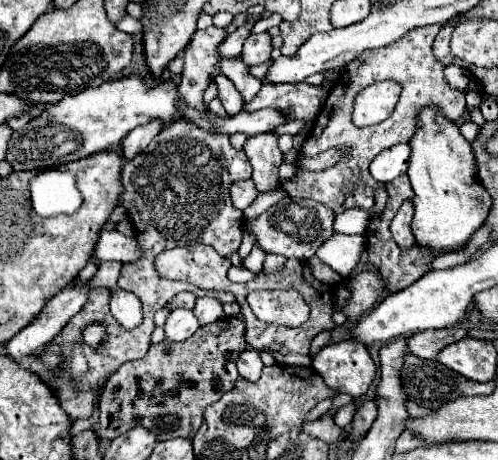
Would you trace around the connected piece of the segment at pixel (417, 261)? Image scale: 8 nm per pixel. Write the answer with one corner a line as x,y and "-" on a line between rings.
407,174
395,178
391,184
387,184
387,192
389,192
389,200
387,200
387,206
381,214
381,218
377,216
375,220
371,220
369,228
367,228
367,254
369,254
369,260
371,264
377,268
377,272
383,276
385,284
387,284
387,290
391,292
399,292
407,286
411,286
413,282
417,282
425,272
429,272
429,264
431,260
435,258
435,254
427,252
427,248
419,248
419,246
413,246
409,250
401,250
395,240
391,238
391,232
389,232
389,224
397,212
397,208
401,206
403,200
411,200
413,192
411,192
411,184
409,184
409,178

